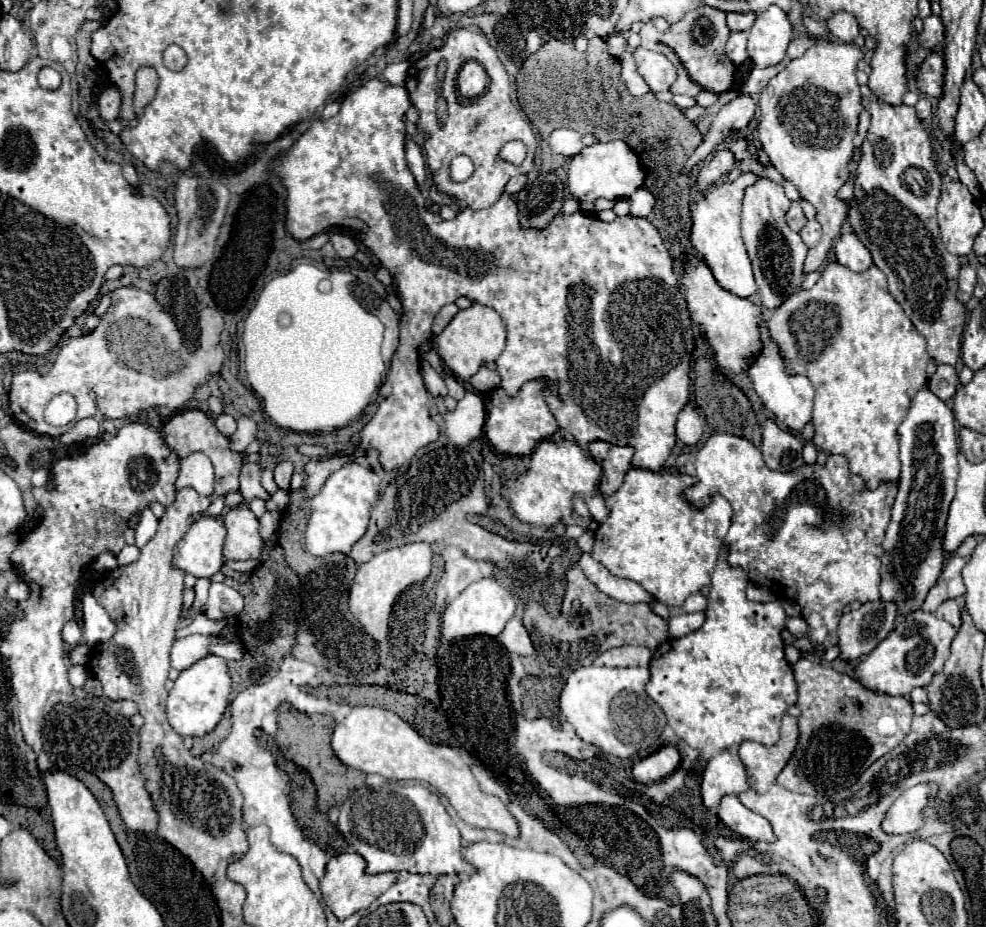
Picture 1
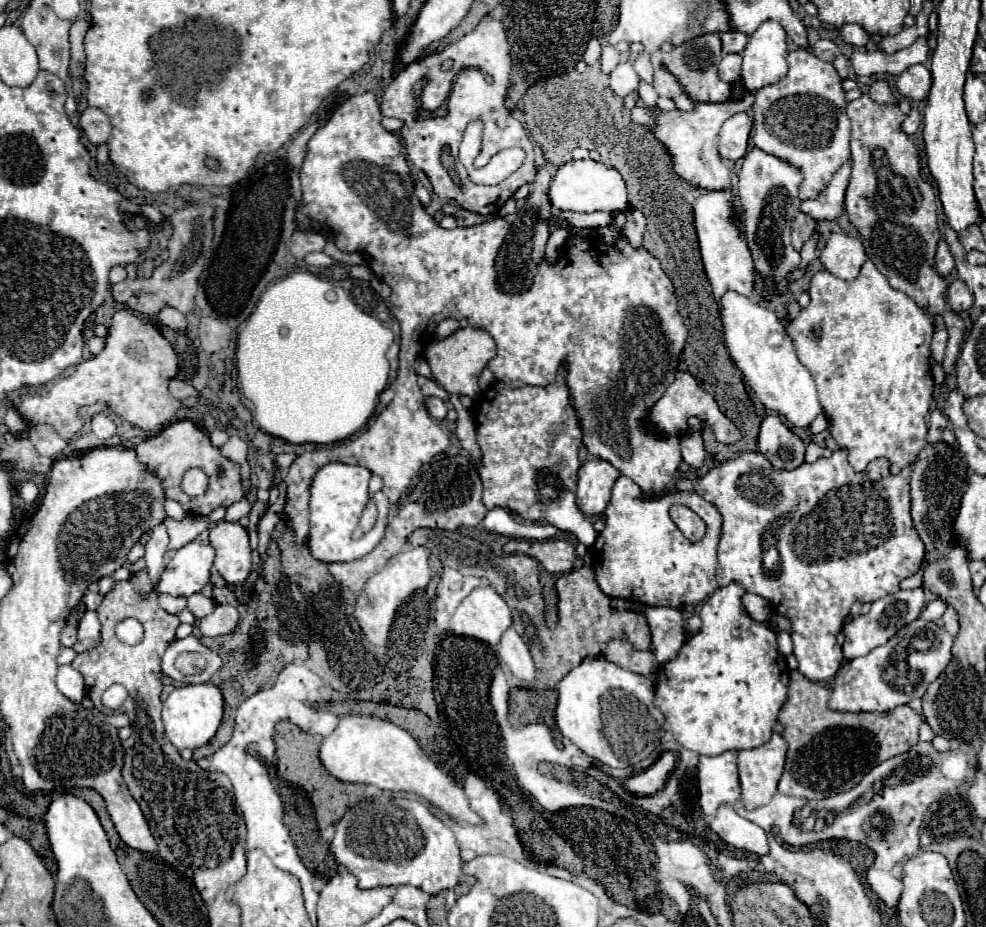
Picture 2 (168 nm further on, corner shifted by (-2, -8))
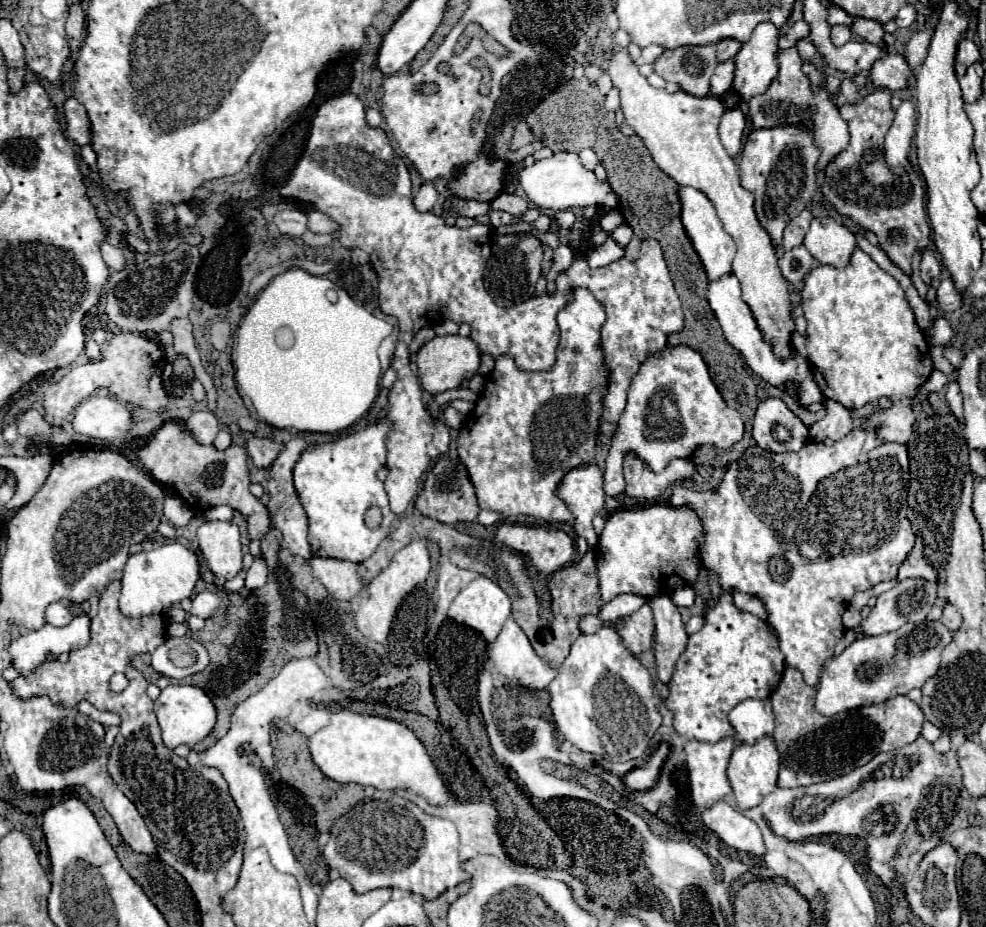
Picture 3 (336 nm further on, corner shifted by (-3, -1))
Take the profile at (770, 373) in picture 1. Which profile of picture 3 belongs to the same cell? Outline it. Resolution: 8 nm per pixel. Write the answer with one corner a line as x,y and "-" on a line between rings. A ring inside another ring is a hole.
728,275
728,277
722,277
720,281
712,281
708,285
708,303
710,303
710,307
714,309
714,313
720,321
720,327
724,331
726,341
742,353
748,367
756,375
760,375
768,385
774,385
784,393
786,393
786,383
794,383
796,385
796,399
798,399
800,407
808,407
808,405
814,405
814,403
822,401
822,393
820,393
820,389
818,389
818,385
812,377
810,365
798,351
792,349
788,359
776,357
772,343
768,343
764,339
764,333
760,331
750,307
740,297
740,287
738,287
738,281
736,281
736,275

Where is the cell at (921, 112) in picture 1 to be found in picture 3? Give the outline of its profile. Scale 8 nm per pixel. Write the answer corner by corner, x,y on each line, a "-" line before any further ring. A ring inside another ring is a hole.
904,101
894,117
894,123
890,131
886,133
886,161
894,173
904,173
910,169
908,163
908,151
910,151
910,141
914,137
916,129
916,107
912,101

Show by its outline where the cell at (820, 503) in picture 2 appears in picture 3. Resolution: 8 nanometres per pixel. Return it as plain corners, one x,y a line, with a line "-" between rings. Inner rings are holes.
852,429
846,437
842,437
840,441
834,441
832,445
826,443
812,443
808,441
798,453
770,453
760,449
758,445
750,447
742,459
734,461
732,465
728,465
722,483
718,489
714,491
692,491
684,485
676,485
672,491
672,505
688,505
692,507
704,523
704,533
706,533
706,543
700,551
702,557
702,565
718,575
722,589
732,589
732,591
744,591
750,595
758,595
758,599
764,603
766,611
768,611
768,623
772,625
772,629
778,635
780,641
780,651
784,655
784,661
788,667
796,667
798,671
802,671
804,681
808,685
816,685
820,679
820,671
824,667
824,661
828,661
834,655
834,647
836,643
842,639
844,635
844,627
842,627
842,613
848,605
848,601
852,599
852,595
856,591
868,591
874,585
882,583
882,581
890,581
898,575
900,565
906,561
908,553
914,547
916,535
912,531
912,525
906,517
906,495
908,495
908,451
904,445
896,445
896,443
888,443
888,445
880,445
876,447
872,453
862,453
862,443
866,439
866,433
862,429

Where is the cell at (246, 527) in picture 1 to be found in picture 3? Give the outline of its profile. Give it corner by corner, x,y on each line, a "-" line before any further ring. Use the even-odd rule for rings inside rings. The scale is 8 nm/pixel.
204,521
198,529
200,551
218,581
228,581
242,571
240,529
232,521

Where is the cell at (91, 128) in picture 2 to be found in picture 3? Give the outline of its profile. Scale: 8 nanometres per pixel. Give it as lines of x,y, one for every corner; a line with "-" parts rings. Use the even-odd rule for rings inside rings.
68,99
64,103
64,111
66,111
66,121
68,121
66,135
78,145
92,143
92,123
86,113
86,107
78,103
76,99

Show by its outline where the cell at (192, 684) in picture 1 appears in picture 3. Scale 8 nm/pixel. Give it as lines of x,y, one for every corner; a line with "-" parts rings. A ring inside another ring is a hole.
170,685
162,689
160,697
154,701
154,713
158,717
160,729
162,729
162,739
168,749
176,749
178,745
196,745
202,741
214,727
216,723
216,707
212,699
194,685

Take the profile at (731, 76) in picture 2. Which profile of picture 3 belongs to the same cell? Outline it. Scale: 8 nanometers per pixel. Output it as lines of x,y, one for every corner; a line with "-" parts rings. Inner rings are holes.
728,59
724,63
718,63
714,75
712,75
712,95
720,97
722,93
726,93
730,89
734,81
734,61

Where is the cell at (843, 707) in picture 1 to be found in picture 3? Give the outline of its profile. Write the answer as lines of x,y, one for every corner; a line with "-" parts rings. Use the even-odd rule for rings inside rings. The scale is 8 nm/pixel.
786,667
778,689
770,697
776,717
772,739
780,751
778,787
814,785
848,775
866,765
878,753
902,749
904,745
916,741
926,721
922,709
904,695
888,699
880,705
858,707
832,717
820,715
814,709
814,697
816,687
806,685
798,669

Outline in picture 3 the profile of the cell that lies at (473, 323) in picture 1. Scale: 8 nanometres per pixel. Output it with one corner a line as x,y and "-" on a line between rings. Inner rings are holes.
446,335
446,337
434,337
418,351
418,371
420,371
420,383
422,387
436,395
446,389
456,389
462,381
472,379
478,373
480,367
480,349
472,337
462,335

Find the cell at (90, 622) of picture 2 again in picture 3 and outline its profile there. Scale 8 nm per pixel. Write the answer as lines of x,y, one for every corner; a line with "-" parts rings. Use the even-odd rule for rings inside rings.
86,613
74,617
72,623
66,627
44,625
40,631
28,635
18,635
18,631
12,627
12,645
10,645
12,665
22,675
32,673
36,667
44,663
48,653
58,657
60,653
70,653
74,649
88,645
88,641
90,641
90,617

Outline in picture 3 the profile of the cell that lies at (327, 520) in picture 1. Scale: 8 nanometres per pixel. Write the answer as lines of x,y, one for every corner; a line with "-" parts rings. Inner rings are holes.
380,417
366,429
342,437
334,443
310,445
294,467
294,485
300,501
306,509
310,529
308,541
316,557
334,557
344,561
362,563
378,547
378,543
390,533
394,513
388,505
384,483
376,479
376,471
386,461
386,435
390,423
-
370,505
378,505
384,513
384,521
378,529
364,525
364,511

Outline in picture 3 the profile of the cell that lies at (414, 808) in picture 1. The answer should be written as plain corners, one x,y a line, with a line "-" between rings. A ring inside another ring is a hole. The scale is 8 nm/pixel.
392,795
388,801
360,801
336,819
330,841
320,846
325,845
322,855
326,863
338,869
340,877
350,881
356,893
378,887
400,887
420,893
424,899
436,899
446,889
470,879
460,867
456,825
424,813
418,805
398,795

